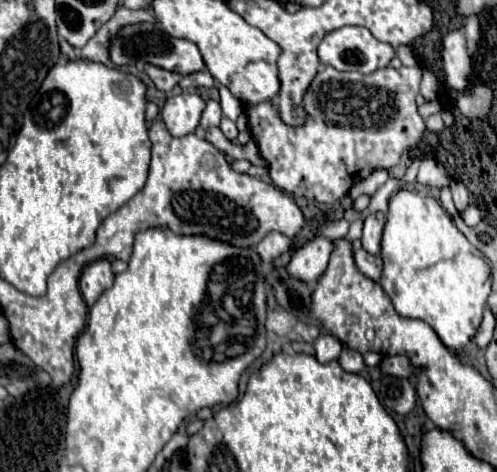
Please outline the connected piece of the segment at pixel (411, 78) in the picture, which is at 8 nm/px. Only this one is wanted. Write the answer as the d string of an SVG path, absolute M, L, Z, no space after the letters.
M325 66L311 82L303 106L307 110L307 122L301 128L285 126L273 104L263 102L259 106L249 106L249 128L257 140L263 160L269 164L269 176L275 186L295 198L305 196L323 204L335 204L341 200L349 188L365 180L373 170L397 166L403 152L415 148L425 134L425 120L417 114L415 94L419 92L421 68L379 68L365 76L361 72L339 72L333 66Z

